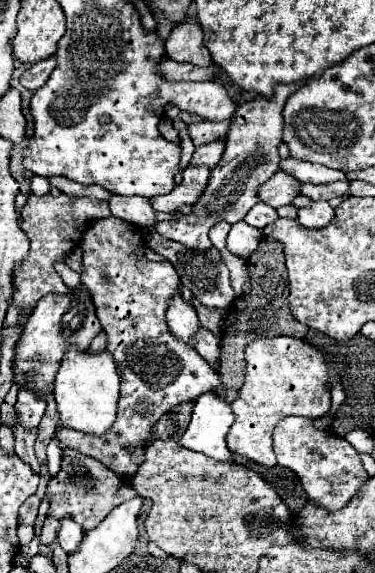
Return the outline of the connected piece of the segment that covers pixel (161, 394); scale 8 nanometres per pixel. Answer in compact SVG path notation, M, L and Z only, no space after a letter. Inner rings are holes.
M117 217L97 219L85 231L81 249L81 283L93 295L97 317L109 339L107 351L113 355L121 375L123 397L119 397L117 419L107 435L83 435L81 431L71 431L71 427L57 427L55 439L61 449L89 455L115 471L121 479L131 481L145 459L147 443L155 439L153 427L161 419L163 411L195 401L203 393L211 391L211 387L221 387L229 403L233 403L237 391L223 387L217 371L213 371L193 347L173 339L165 321L165 311L169 299L179 293L179 275L171 263L155 263L145 257L141 229Z

